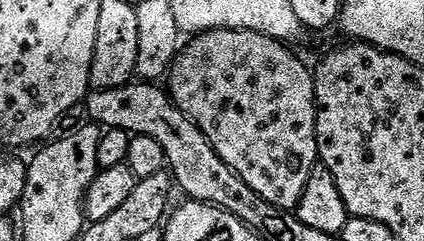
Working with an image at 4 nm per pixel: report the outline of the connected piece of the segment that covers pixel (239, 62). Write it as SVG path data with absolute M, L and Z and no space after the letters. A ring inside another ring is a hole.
M211 28L208 32L199 32L193 37L190 45L183 47L174 58L174 65L170 67L168 81L170 80L169 95L174 105L192 121L208 138L208 142L220 154L220 158L232 169L239 178L270 204L277 208L287 210L297 209L302 200L304 190L308 186L308 178L313 174L318 158L318 139L316 138L316 122L318 121L318 103L314 101L314 73L311 65L306 65L296 53L293 47L287 46L281 40L273 40L271 36L265 36L262 32L253 32L248 28Z

